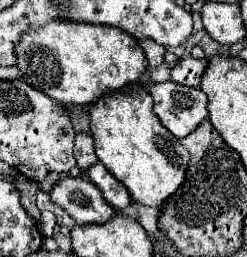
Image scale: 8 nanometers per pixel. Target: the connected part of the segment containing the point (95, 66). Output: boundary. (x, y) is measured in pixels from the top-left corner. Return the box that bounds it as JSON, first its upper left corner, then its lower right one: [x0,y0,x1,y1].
[16,21,148,105]

